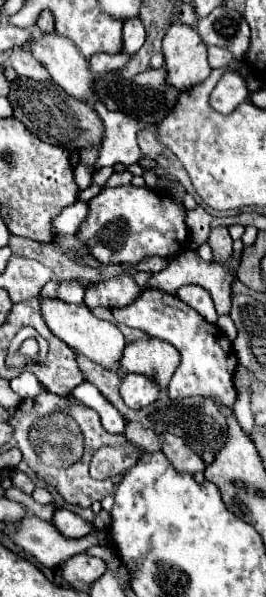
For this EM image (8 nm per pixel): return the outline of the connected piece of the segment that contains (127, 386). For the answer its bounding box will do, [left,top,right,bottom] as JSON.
[121,375,161,409]

